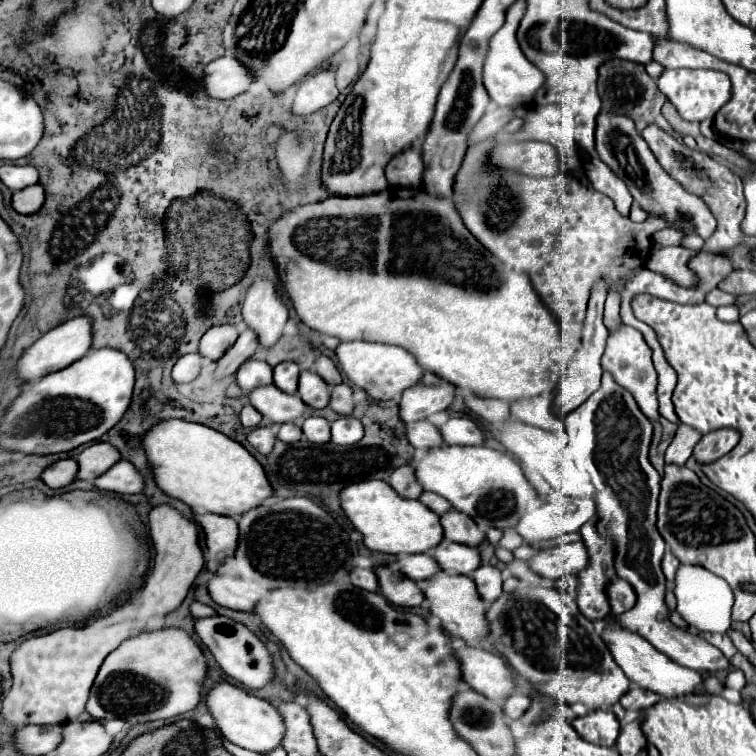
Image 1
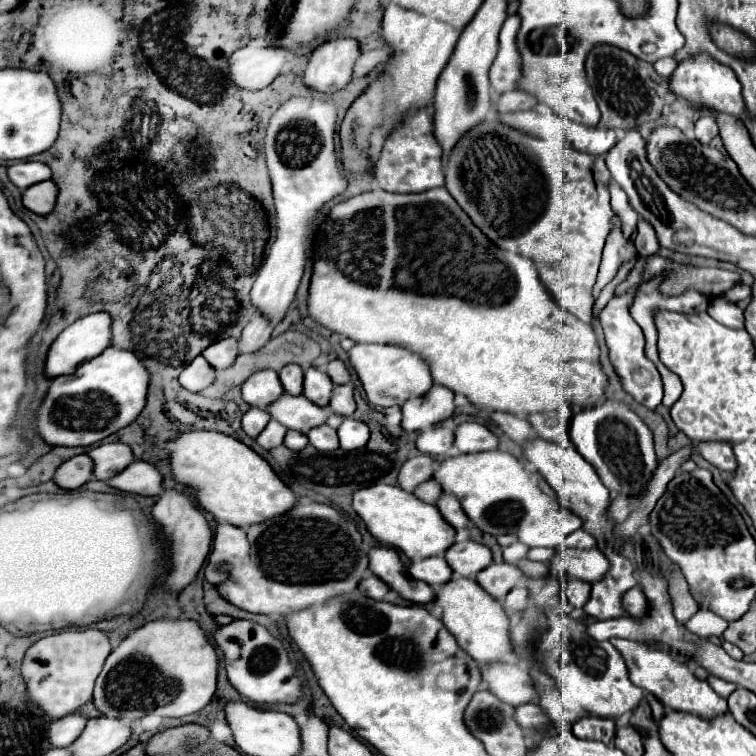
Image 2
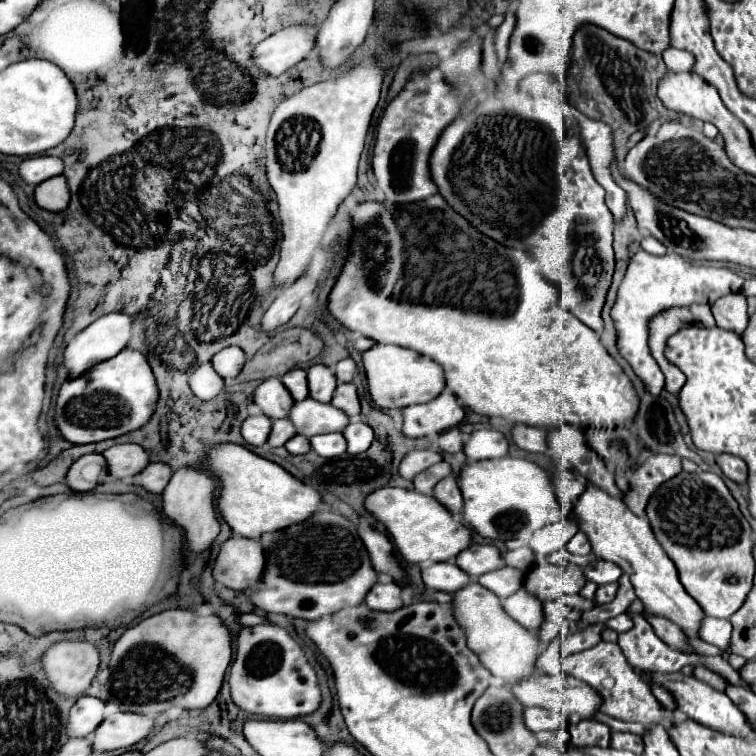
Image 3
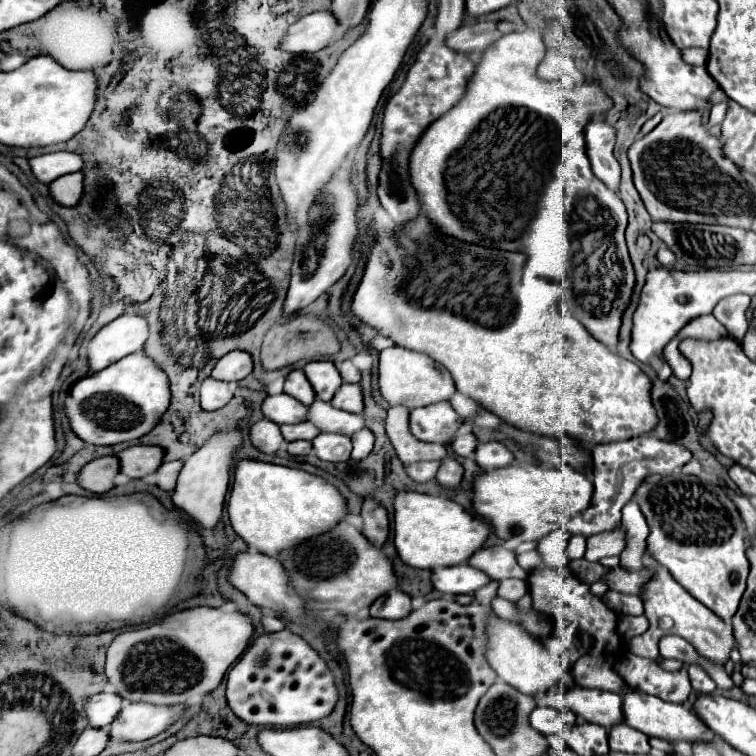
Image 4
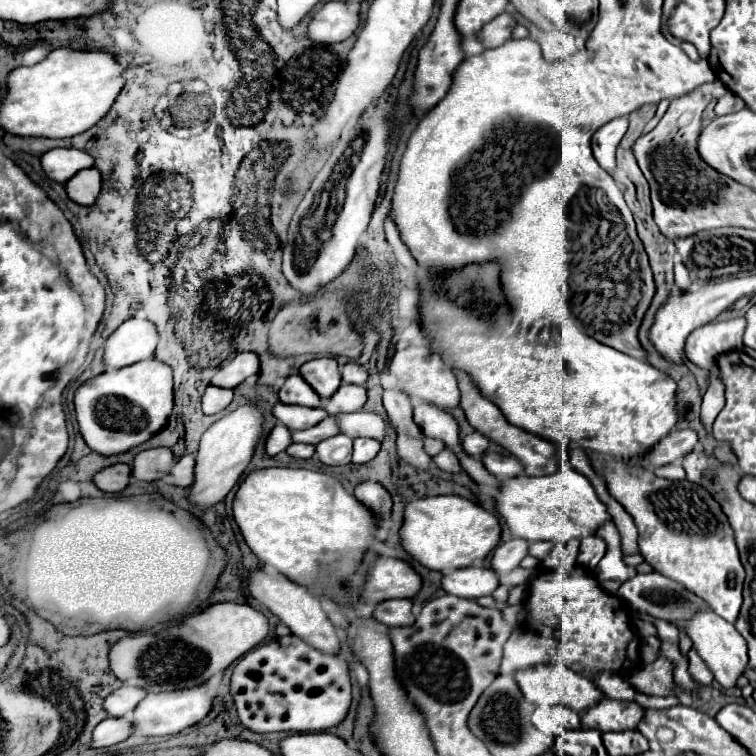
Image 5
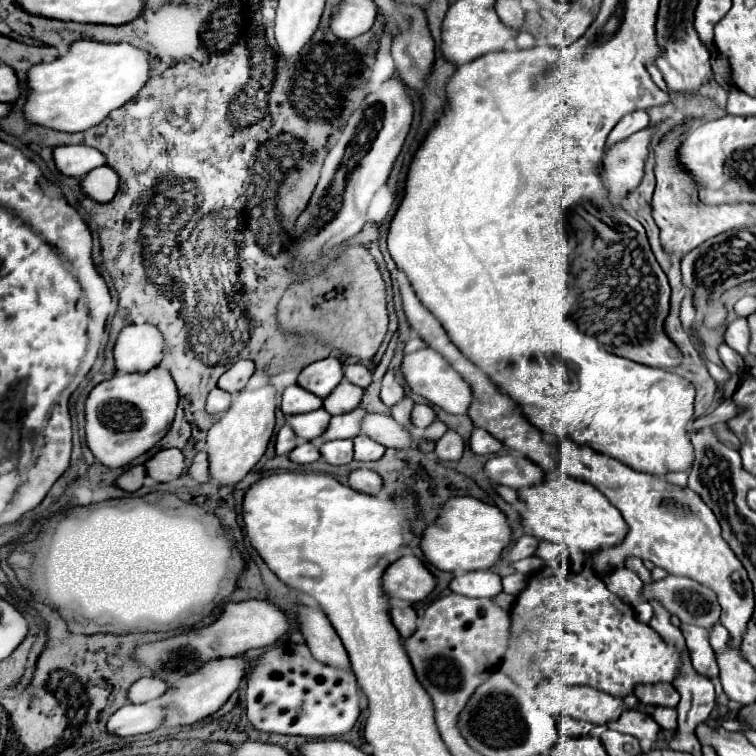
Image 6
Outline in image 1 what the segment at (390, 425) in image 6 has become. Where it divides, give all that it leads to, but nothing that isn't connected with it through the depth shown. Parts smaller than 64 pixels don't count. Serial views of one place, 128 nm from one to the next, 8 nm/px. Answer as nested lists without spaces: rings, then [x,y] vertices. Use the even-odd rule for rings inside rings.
[[[260,386],[252,392],[246,392],[244,396],[268,422],[294,422],[302,426],[304,416],[310,412],[310,408],[300,400],[298,394],[280,392],[276,386]]]

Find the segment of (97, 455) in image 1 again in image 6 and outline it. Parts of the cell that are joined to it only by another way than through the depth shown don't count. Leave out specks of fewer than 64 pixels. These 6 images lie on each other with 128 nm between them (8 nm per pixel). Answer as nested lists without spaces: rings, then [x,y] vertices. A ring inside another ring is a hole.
[[[168,448],[168,450],[156,452],[150,460],[146,460],[144,468],[146,468],[146,476],[150,476],[152,480],[170,482],[184,472],[186,464],[184,464],[184,456],[180,450]]]

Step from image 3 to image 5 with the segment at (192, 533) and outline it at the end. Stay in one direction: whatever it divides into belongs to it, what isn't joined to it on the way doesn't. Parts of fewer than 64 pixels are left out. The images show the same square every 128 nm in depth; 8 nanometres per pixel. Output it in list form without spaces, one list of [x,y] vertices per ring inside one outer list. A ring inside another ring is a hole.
[[[254,404],[240,406],[238,410],[214,422],[200,440],[200,448],[196,454],[196,476],[186,500],[198,506],[200,510],[208,510],[218,502],[222,502],[226,494],[232,490],[232,486],[238,482],[246,466],[250,464],[260,434],[262,434],[262,414]]]

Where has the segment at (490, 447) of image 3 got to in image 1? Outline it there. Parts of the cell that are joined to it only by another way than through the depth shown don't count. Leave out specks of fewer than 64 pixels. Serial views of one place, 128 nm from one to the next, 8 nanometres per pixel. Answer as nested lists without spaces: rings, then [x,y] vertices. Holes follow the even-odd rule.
[[[454,416],[440,426],[440,434],[446,444],[462,444],[462,446],[476,446],[482,444],[482,432],[470,418]]]

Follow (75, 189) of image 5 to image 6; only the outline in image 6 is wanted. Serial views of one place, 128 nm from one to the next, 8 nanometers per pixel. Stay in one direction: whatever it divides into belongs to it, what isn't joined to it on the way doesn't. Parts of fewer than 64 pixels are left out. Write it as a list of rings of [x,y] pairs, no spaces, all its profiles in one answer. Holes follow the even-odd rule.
[[[100,166],[80,180],[80,188],[96,202],[110,202],[118,190],[118,182],[118,174],[110,166]]]

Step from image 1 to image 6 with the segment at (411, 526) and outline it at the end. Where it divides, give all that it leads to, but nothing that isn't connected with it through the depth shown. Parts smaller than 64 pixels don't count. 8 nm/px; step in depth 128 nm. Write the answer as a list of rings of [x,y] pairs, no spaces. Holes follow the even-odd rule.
[[[458,496],[444,502],[436,520],[422,532],[420,540],[420,548],[426,560],[444,572],[488,570],[496,564],[508,544],[510,526],[506,522],[506,516],[496,506],[470,496]]]

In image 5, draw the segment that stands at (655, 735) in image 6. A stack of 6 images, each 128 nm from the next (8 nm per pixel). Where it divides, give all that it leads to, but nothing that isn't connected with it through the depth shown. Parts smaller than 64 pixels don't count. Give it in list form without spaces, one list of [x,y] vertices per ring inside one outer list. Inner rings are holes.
[[[608,696],[590,706],[582,716],[582,722],[588,728],[596,728],[600,732],[636,730],[636,724],[640,720],[642,720],[642,708],[636,702],[612,700]]]

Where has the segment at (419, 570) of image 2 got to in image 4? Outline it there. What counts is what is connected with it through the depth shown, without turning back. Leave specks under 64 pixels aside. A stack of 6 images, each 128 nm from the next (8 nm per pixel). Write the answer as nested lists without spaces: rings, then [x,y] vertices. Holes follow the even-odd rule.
[[[468,564],[436,568],[436,570],[430,571],[432,586],[436,590],[440,590],[442,594],[474,594],[478,588],[482,588],[490,582],[490,578],[484,576],[484,572],[480,572]]]

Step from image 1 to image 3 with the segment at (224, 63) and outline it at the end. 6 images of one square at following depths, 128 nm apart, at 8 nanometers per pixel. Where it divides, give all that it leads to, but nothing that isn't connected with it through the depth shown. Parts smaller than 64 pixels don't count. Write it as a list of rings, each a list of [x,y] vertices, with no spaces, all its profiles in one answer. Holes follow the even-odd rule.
[[[290,26],[254,46],[252,58],[268,76],[280,76],[298,64],[314,48],[314,32],[310,26]]]

